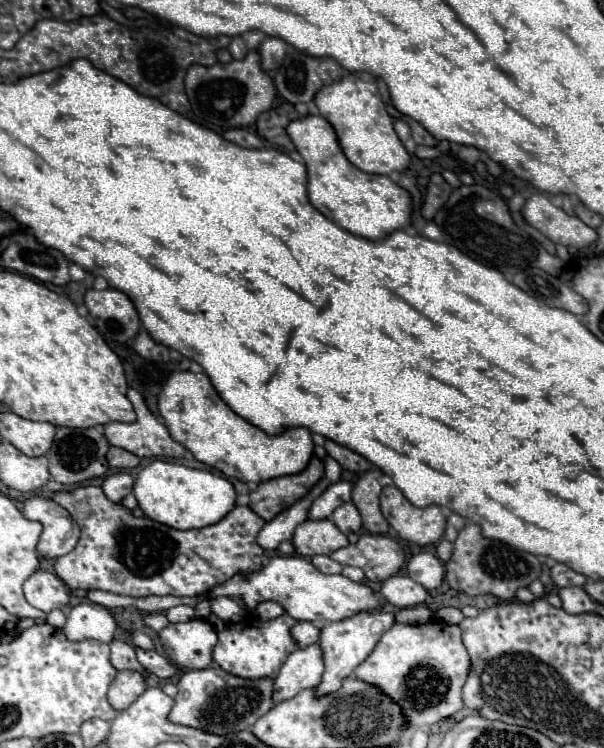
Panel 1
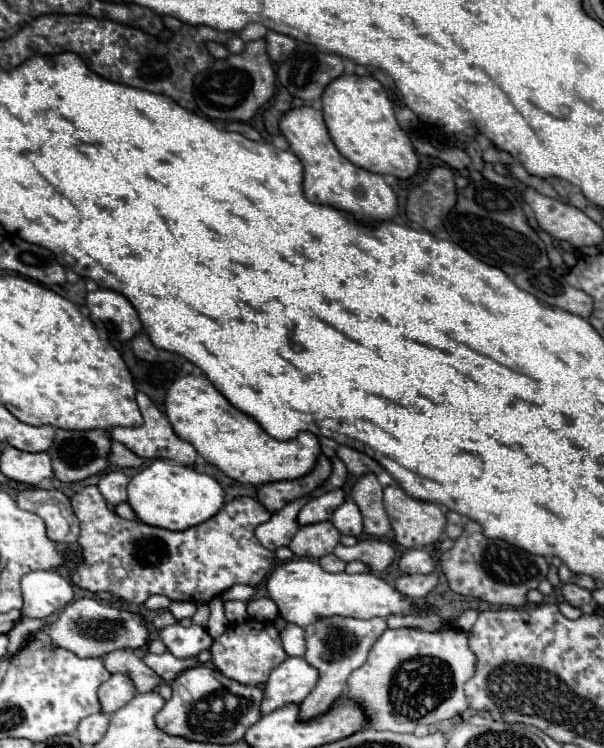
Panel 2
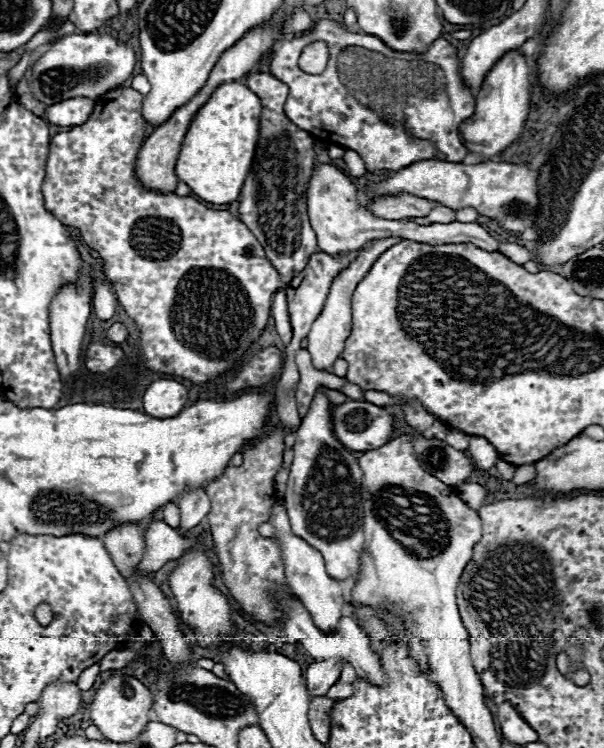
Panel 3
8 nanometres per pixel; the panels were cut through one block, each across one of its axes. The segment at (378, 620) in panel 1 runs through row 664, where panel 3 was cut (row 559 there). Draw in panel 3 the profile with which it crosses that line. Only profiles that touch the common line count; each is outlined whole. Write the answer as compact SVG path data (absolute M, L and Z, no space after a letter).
M316 392L308 414L296 430L294 460L290 466L284 504L292 530L322 552L326 570L336 580L358 576L358 558L364 542L360 482L362 472L356 456L346 450L332 432L330 402L322 392Z

